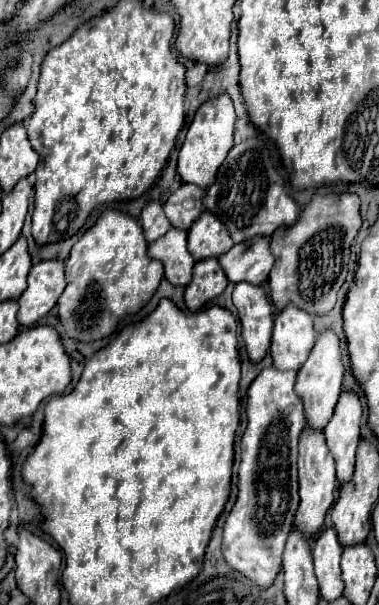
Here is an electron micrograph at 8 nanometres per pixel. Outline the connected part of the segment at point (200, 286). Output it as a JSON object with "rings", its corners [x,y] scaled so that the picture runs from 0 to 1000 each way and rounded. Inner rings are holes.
{"rings":[[[573,426],[525,430],[509,443],[509,463],[493,469],[488,479],[488,502],[504,516],[530,512],[546,499],[578,489],[599,473],[599,456],[578,440]]]}

